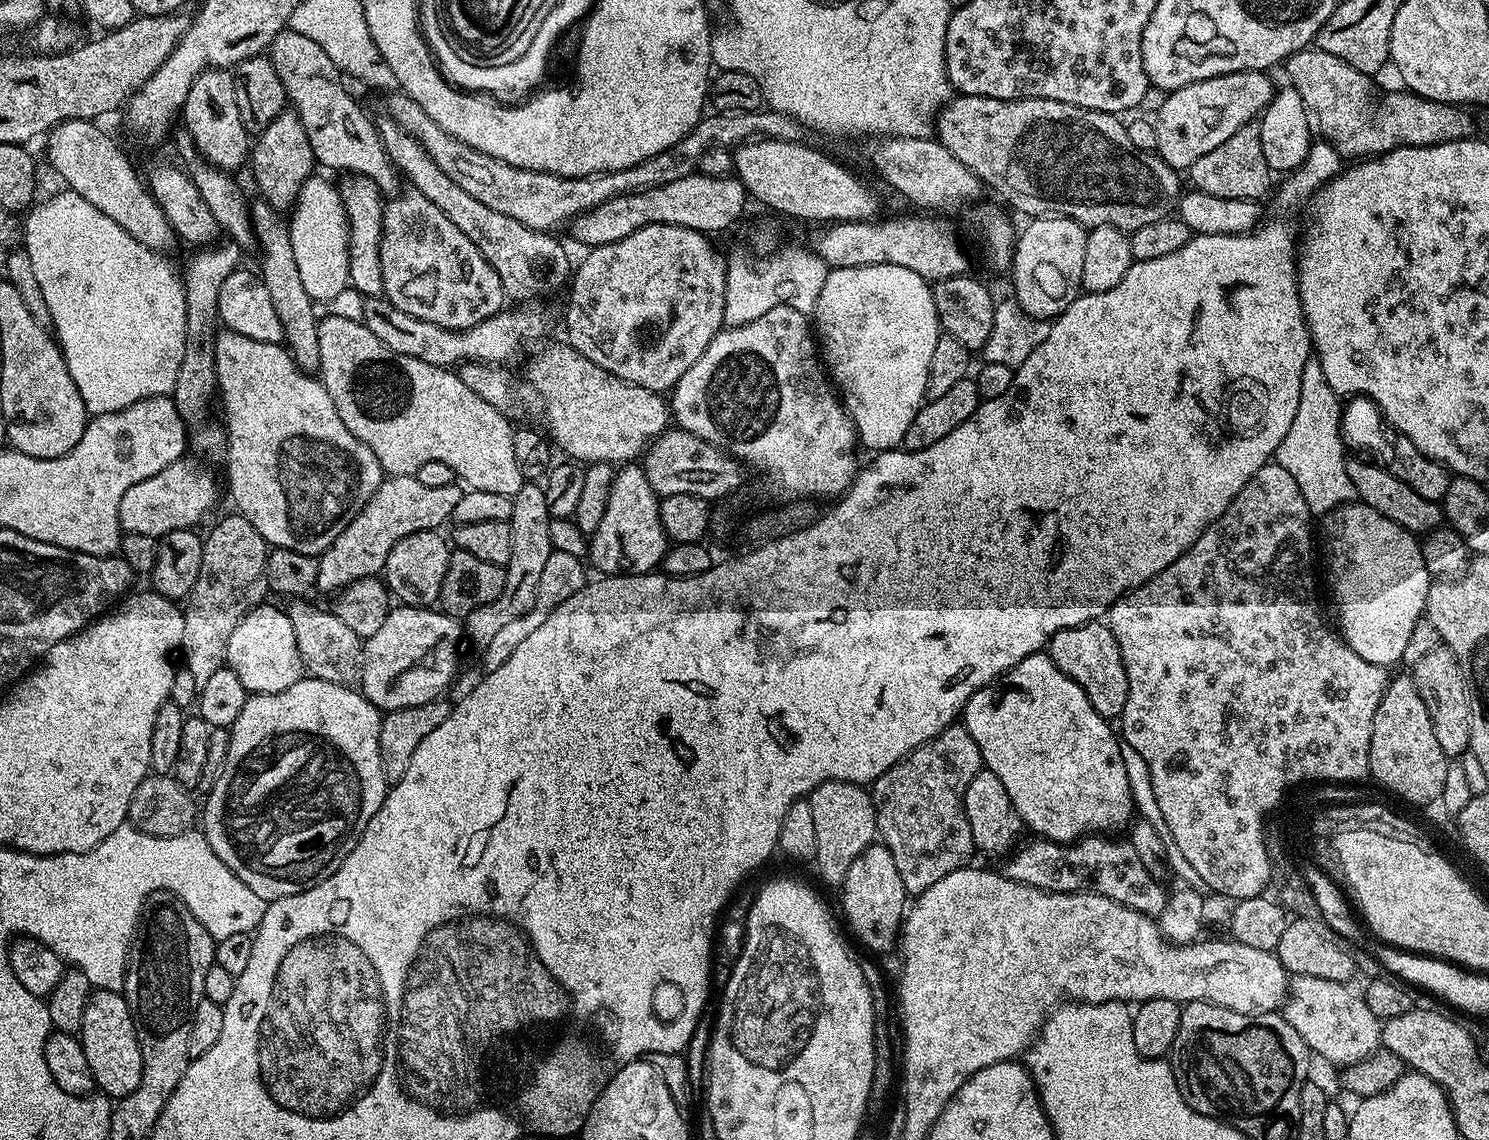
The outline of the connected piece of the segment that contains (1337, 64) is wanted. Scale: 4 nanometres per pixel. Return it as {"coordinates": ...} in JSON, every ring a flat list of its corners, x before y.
{"coordinates":[[1309,46,1295,52,1286,59,1284,67,1290,78,1289,85,1298,90,1315,120,1317,131,1321,131,1323,139,1345,159,1383,155,1396,148,1445,144,1451,140,1466,140,1473,135,1472,116,1468,113,1471,111,1455,104,1422,99,1407,90,1386,95,1376,110,1369,110,1371,77,1321,48]]}

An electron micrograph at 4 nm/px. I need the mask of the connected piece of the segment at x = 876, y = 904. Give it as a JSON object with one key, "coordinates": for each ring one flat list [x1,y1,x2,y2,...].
{"coordinates":[[873,842,865,852,854,858,850,870,846,870,846,878,842,885,844,891,844,916,852,927,852,932,868,948,876,952,884,952,892,943,897,943,902,932,902,925,906,915,906,893,902,886,902,874,898,874,898,866,894,866,894,858,890,850,883,843]]}

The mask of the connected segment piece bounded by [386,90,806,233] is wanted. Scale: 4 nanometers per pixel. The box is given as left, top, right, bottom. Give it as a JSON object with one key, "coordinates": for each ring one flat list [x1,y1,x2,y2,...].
{"coordinates":[[396,90,388,100,387,115,393,116,407,132,414,134,418,142,434,158,434,162,457,186,462,186,466,194,478,198,490,210,498,210,498,214,506,214,506,218,514,218,522,222,522,226,536,228,540,232,551,233,552,228,560,228,581,216,584,212,594,210,594,206,602,206,615,196,634,194,642,190,650,190,654,186,666,186,666,182,678,182,678,178,686,178,699,165,702,154,717,146,735,149,737,146,757,138,766,140,803,141,806,135,804,125,799,124,781,112,757,110,755,112,726,112,708,114,700,119,674,146,662,150,662,154,654,154,654,158,646,158,646,162,638,162,626,170,617,172,599,172,596,176,555,176,549,172,535,172,518,166,510,166,498,158,490,158,490,154,482,154,482,150,474,150,474,146,466,146,466,142,458,142,454,134,446,134,414,98,405,96]]}

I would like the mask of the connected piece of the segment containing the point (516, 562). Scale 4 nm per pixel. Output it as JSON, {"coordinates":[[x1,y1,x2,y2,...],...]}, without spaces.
{"coordinates":[[525,482,522,490,512,497,512,519,514,530,514,551,510,553,510,562,504,568,504,585,502,594,494,598,494,602,486,602,486,606,478,606,469,616,463,617,462,632,477,646,489,644,498,630,505,628,513,618,522,618,534,606,534,598,538,594,538,582,542,582,542,569,546,566,546,558,553,552,550,542,550,522,554,519,550,511,550,496,540,489,536,482]]}

